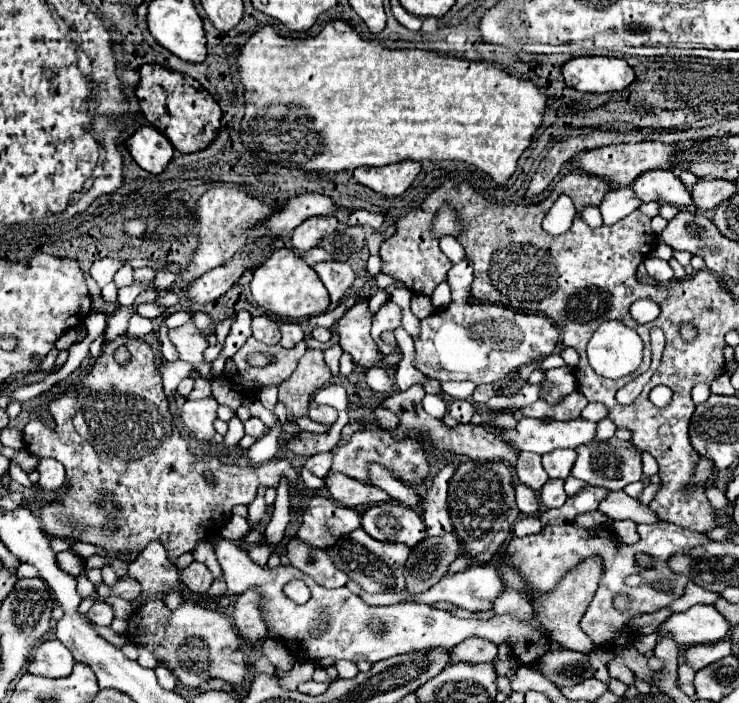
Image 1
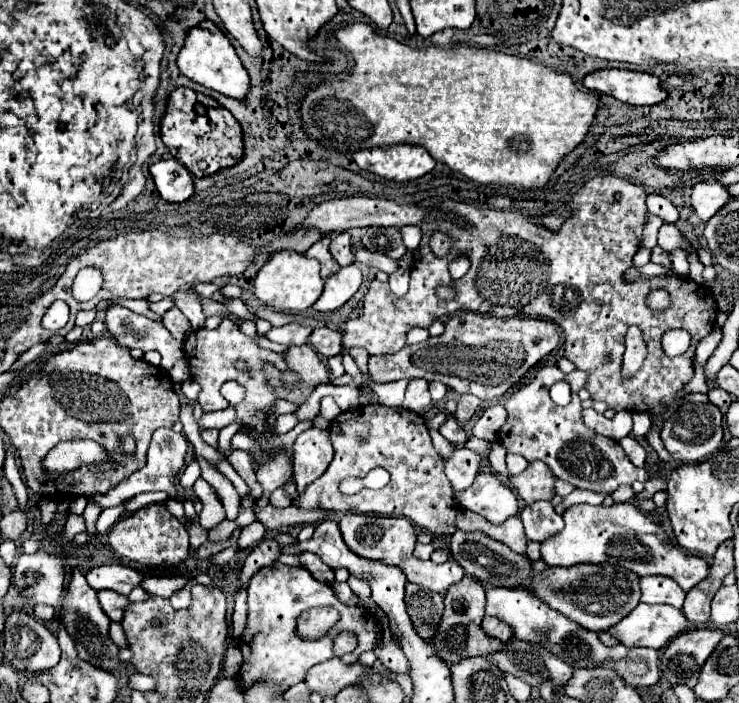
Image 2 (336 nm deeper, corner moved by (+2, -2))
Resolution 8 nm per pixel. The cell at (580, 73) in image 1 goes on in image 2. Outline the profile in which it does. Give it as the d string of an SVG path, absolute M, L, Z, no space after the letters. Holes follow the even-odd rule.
M596 70L584 78L584 86L594 92L614 96L620 102L650 106L662 102L668 94L660 88L660 80L646 72L632 70Z

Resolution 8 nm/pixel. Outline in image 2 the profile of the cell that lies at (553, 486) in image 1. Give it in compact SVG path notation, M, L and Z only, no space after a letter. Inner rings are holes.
M546 500L526 506L520 512L520 518L522 518L524 530L526 530L526 538L536 540L536 542L542 542L548 536L552 536L564 528L562 516L556 514L554 506Z

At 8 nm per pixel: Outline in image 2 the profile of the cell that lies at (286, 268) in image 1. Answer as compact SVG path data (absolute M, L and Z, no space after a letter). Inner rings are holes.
M292 250L274 252L254 278L256 298L262 304L266 304L278 312L298 314L298 312L308 310L320 298L322 288L324 288L324 280L320 278L320 264L316 260L310 260L304 254L292 252Z

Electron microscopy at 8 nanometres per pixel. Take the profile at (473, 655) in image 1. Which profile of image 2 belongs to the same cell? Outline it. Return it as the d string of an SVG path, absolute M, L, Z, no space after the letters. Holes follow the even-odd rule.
M492 616L484 618L482 630L484 630L484 634L488 634L490 638L496 638L500 642L508 642L512 638L512 630L508 628L508 624L498 618L492 618Z

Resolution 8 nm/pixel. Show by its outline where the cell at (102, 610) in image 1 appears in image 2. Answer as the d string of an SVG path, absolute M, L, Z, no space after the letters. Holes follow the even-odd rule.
M98 590L98 600L100 600L102 610L106 612L106 616L112 622L120 622L126 606L130 604L130 600L126 596L122 596L118 592L112 592L112 590Z

